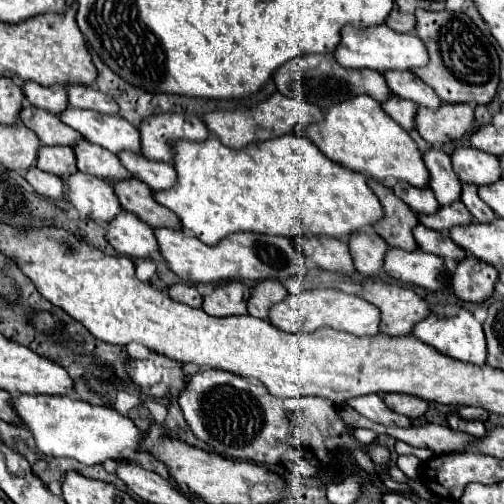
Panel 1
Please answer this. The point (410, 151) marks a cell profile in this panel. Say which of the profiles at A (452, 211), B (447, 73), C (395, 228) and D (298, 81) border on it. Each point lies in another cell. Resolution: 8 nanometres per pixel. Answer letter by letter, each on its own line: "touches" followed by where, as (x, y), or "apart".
A: apart
B: apart
C: touches (379, 181)
D: touches (354, 97)

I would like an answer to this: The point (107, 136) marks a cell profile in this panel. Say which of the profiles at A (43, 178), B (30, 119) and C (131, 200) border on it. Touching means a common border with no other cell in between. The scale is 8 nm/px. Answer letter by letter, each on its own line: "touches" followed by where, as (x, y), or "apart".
A: apart
B: touches (71, 127)
C: apart

